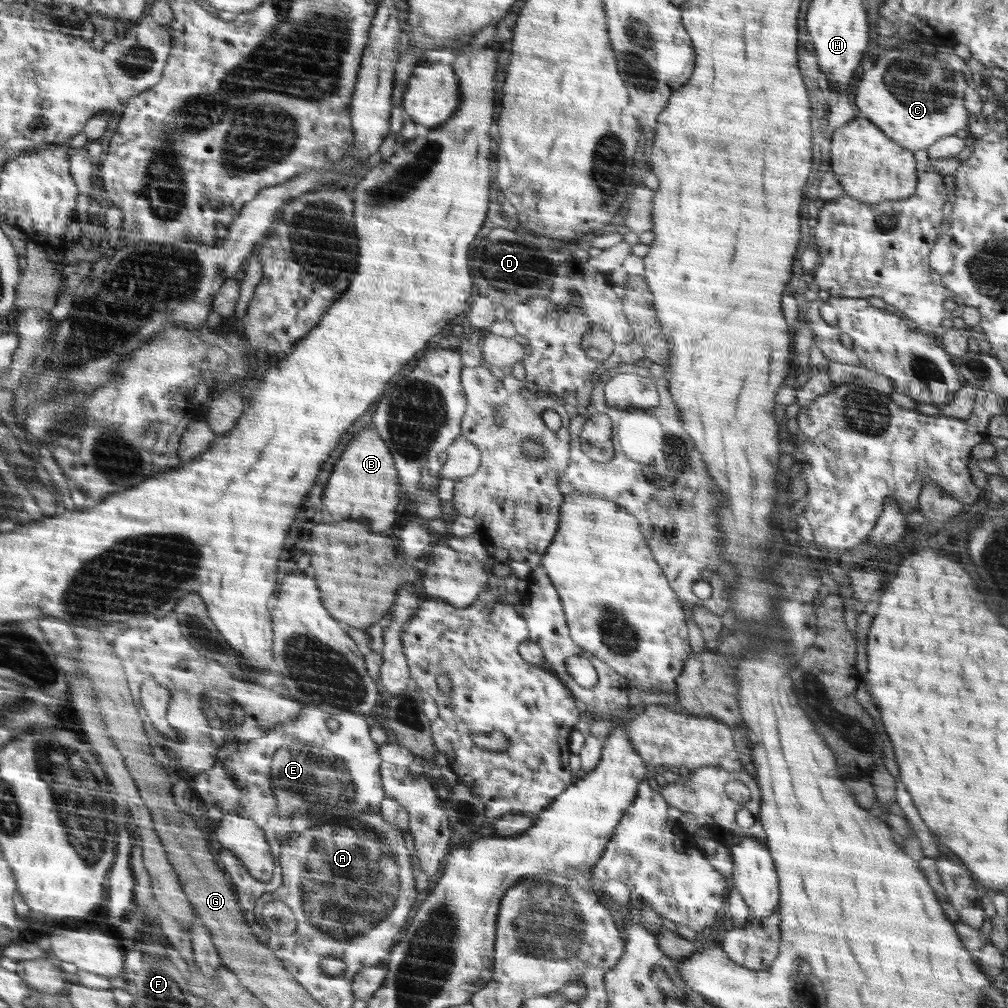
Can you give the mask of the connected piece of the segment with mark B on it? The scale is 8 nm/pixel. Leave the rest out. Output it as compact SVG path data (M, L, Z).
M371 429L358 432L350 444L346 446L344 454L340 456L340 460L336 462L330 480L324 488L324 498L322 504L326 506L326 510L330 512L332 520L342 522L342 520L362 520L368 522L370 528L374 528L374 532L384 532L392 526L392 522L396 520L396 506L400 502L398 494L398 472L394 468L393 453L389 445L382 440L382 437Z

